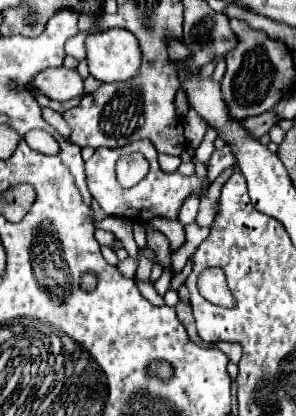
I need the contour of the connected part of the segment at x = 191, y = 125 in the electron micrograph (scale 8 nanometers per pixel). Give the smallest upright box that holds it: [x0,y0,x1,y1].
[185,107,209,149]

